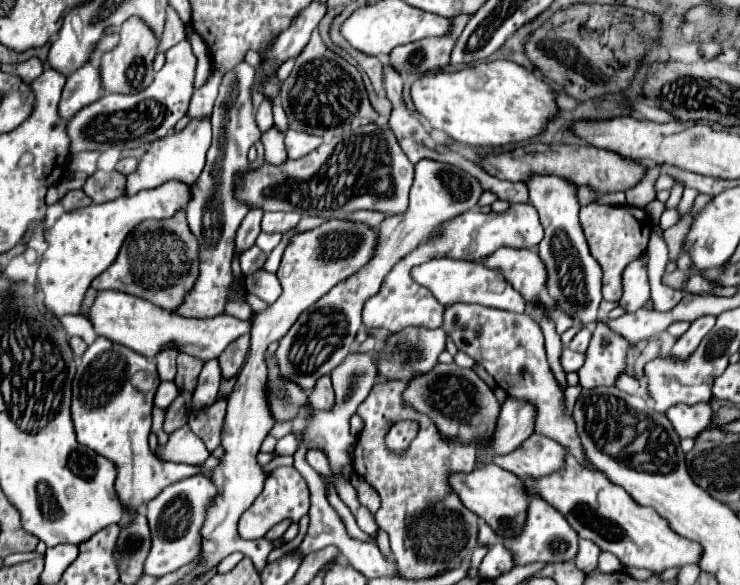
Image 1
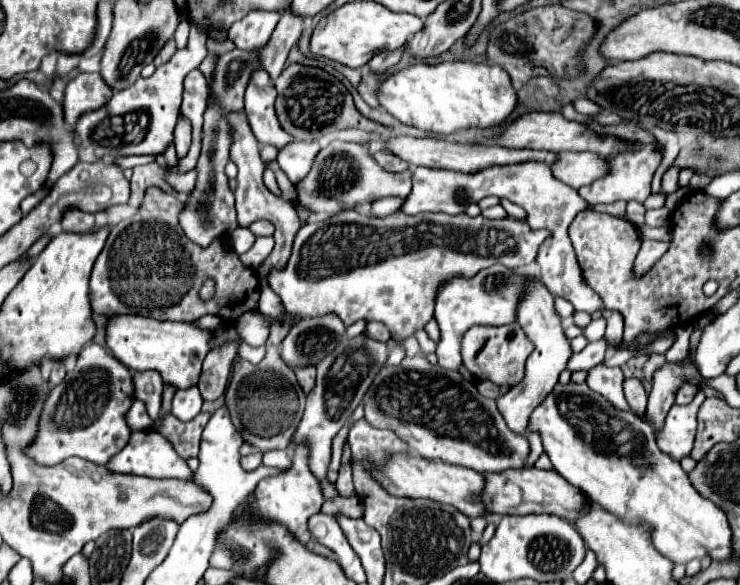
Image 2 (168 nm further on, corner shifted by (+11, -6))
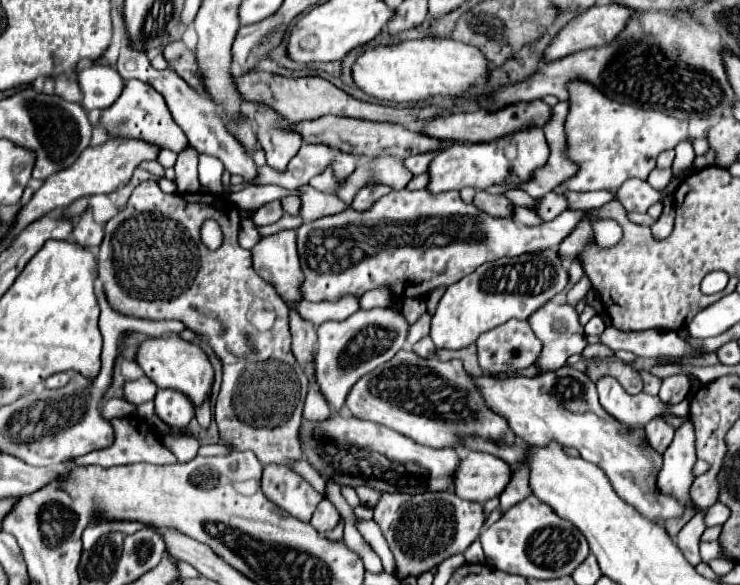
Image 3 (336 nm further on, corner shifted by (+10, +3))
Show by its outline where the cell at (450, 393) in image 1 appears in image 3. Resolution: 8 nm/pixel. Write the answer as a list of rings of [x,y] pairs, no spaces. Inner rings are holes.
[[[410,348],[398,350],[392,360],[378,366],[370,374],[362,376],[352,388],[352,392],[348,394],[346,406],[360,420],[382,424],[386,428],[392,428],[412,438],[414,442],[422,446],[432,446],[432,448],[454,448],[454,434],[458,432],[462,432],[462,436],[486,436],[486,440],[514,440],[516,438],[512,428],[508,428],[506,420],[502,420],[502,416],[486,408],[482,394],[478,392],[478,386],[474,384],[474,378],[464,370],[460,360],[448,360],[448,362],[440,362],[436,358],[426,360],[418,356],[416,352],[412,352]]]

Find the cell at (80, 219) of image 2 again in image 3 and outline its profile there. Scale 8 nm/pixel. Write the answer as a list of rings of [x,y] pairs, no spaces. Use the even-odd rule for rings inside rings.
[[[86,208],[86,212],[78,216],[78,220],[74,224],[74,230],[72,230],[72,238],[78,244],[88,246],[88,248],[100,246],[100,242],[104,238],[104,230],[102,230],[102,226],[98,222],[94,222],[90,208]]]

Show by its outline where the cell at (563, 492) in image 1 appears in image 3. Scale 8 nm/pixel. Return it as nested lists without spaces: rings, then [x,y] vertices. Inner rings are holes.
[[[468,452],[466,456],[462,456],[460,466],[454,472],[454,492],[462,500],[484,504],[486,500],[498,498],[510,480],[512,480],[510,464],[506,464],[504,460],[498,460],[498,456],[488,456],[488,452]]]

